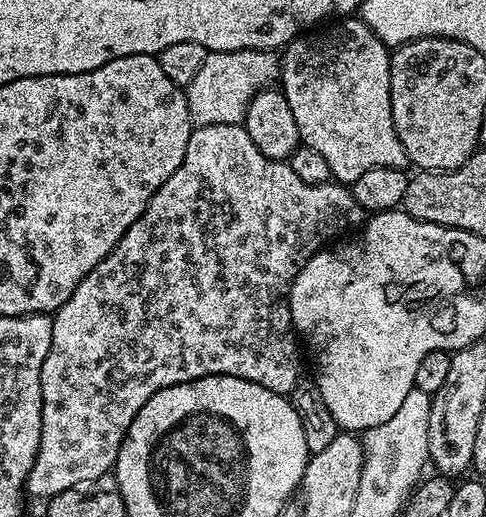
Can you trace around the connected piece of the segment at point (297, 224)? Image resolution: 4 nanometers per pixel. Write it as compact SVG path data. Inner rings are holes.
M238 123L195 127L189 137L189 149L185 149L185 161L181 161L177 173L173 173L173 177L169 177L169 181L165 181L161 185L161 189L157 189L157 193L149 201L145 213L141 213L141 217L127 230L125 237L121 237L121 241L111 250L109 257L105 257L105 261L101 261L101 265L97 265L97 269L89 272L81 281L81 285L77 285L77 289L71 294L69 301L65 301L65 305L61 305L58 311L54 312L51 321L53 341L49 349L49 357L45 357L45 365L41 367L41 397L43 398L43 404L41 405L41 445L33 469L27 478L26 494L28 496L36 495L40 501L46 501L52 499L57 493L65 493L65 489L73 489L73 485L81 485L85 481L93 481L97 477L108 474L115 466L117 453L125 441L125 433L129 429L133 417L137 417L141 405L145 405L145 401L149 401L149 397L153 397L153 393L157 393L166 387L197 381L201 377L209 377L210 375L228 375L229 377L241 377L245 381L253 381L257 385L265 385L265 389L273 389L273 393L278 395L290 396L301 383L301 379L299 379L300 344L294 338L292 338L293 340L287 339L287 334L292 334L293 331L291 326L291 304L289 302L291 286L297 277L297 273L305 265L305 261L309 261L309 257L313 257L323 248L319 243L319 185L309 185L305 181L301 181L301 177L297 177L297 173L293 173L290 162L271 160L269 157L265 157L264 153L261 153L261 150L257 149L257 146L253 143L253 137L249 137L247 130Z

